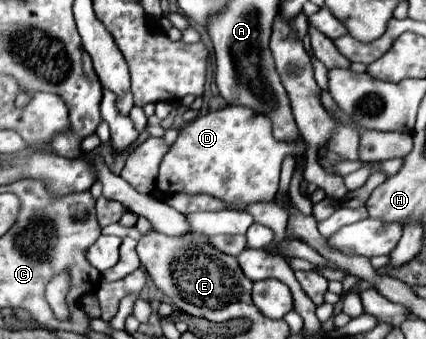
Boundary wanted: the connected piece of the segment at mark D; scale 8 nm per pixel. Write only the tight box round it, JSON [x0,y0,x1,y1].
[157,105,305,209]

